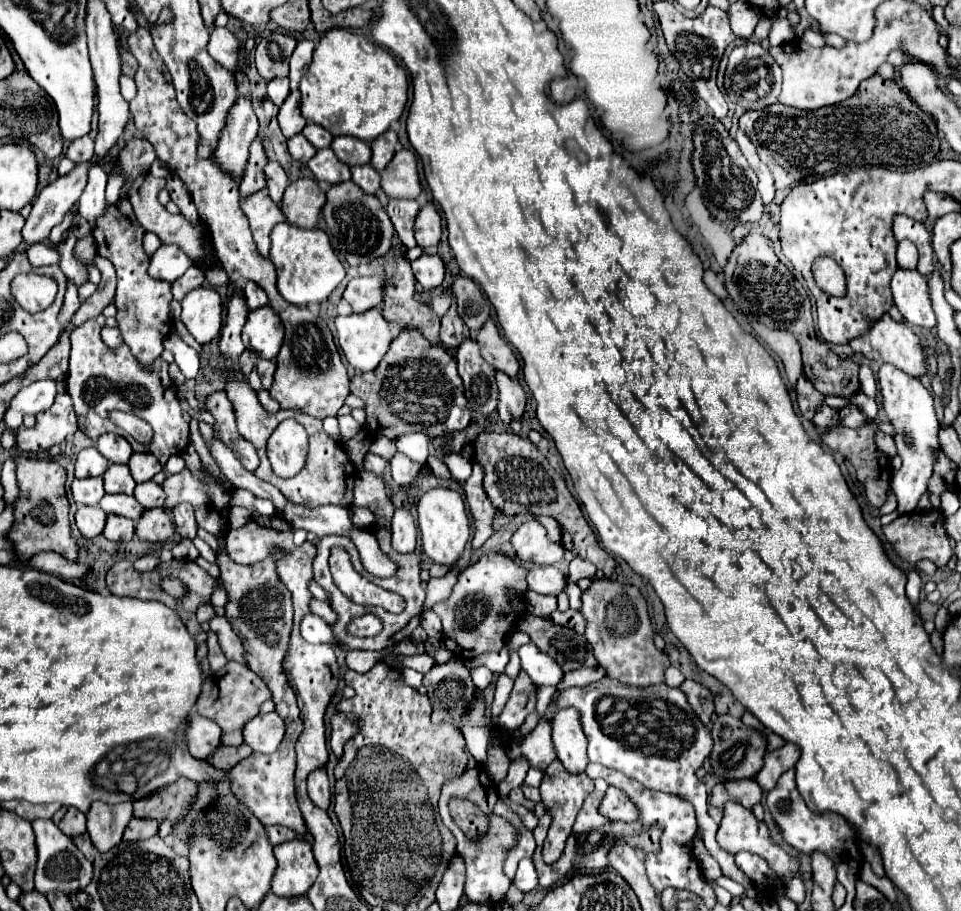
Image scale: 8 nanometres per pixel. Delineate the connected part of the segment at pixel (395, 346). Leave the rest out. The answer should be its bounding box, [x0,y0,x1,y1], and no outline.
[350,329,472,439]

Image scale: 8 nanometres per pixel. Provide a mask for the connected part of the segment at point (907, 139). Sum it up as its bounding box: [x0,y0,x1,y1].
[740,75,940,191]

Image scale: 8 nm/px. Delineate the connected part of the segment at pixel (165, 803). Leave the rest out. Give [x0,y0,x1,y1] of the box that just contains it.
[134,781,196,823]

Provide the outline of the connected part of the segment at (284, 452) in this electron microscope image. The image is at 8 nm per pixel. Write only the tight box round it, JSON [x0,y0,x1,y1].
[268,419,308,477]

